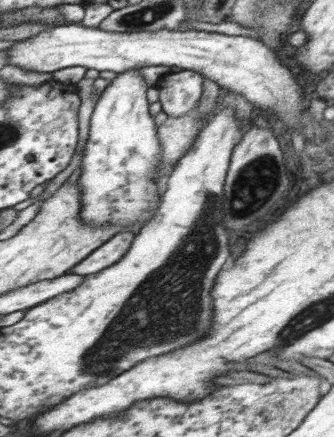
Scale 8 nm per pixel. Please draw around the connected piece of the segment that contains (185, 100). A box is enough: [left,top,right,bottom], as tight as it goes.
[155,70,203,116]

